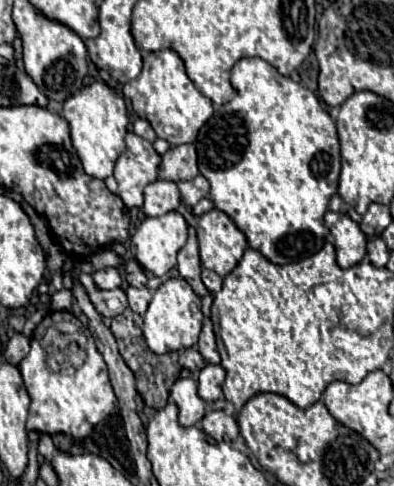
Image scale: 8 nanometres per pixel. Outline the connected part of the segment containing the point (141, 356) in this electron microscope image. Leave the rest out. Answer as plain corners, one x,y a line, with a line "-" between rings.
129,307
121,313
121,315
115,315
113,317
113,323
111,323
111,331
119,343
119,351
121,351
121,357
125,359
125,363
129,365
129,369
133,371
135,379
137,379
137,391
139,395
143,397
145,405
147,407
153,407
153,409
161,409
167,405
167,397
169,397
169,387
173,383
175,377
179,377
181,373
181,365
177,363
177,353
167,353
163,357
155,355
145,339
143,339
143,333
141,333
141,325
143,325
143,319
141,315
133,313

